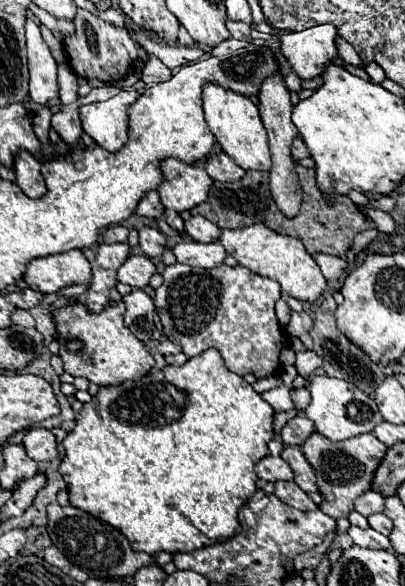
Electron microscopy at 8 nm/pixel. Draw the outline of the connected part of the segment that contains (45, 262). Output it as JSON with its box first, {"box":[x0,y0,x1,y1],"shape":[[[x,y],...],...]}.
{"box":[24,249,92,293],"shape":[[[80,249],[58,255],[32,259],[24,275],[30,289],[40,293],[56,293],[74,283],[88,283],[92,279],[90,263]]]}

